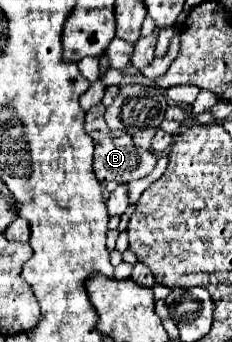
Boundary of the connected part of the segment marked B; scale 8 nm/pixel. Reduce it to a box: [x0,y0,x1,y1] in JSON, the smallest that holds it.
[85,108,157,182]

